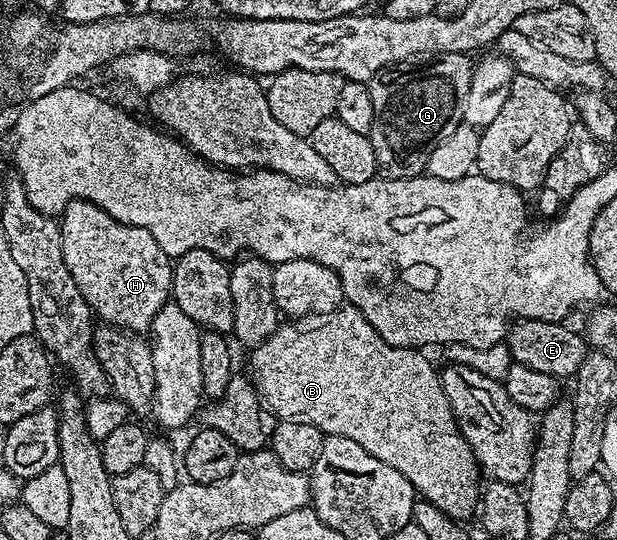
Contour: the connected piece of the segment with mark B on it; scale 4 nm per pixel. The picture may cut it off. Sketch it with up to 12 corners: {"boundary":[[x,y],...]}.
{"boundary":[[358,309],[251,349],[277,421],[345,436],[473,519],[438,368]]}

